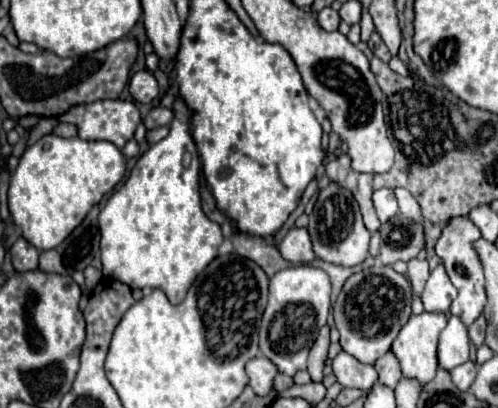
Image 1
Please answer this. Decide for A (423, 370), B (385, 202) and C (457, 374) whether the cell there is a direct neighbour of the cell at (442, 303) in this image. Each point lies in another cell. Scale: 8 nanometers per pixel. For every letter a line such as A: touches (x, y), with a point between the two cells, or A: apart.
A: touches (436, 311)
B: apart
C: apart

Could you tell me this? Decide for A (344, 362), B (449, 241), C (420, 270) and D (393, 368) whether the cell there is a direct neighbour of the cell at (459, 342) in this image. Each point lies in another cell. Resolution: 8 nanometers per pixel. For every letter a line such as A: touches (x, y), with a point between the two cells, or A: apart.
A: apart
B: touches (459, 319)
C: apart
D: apart

